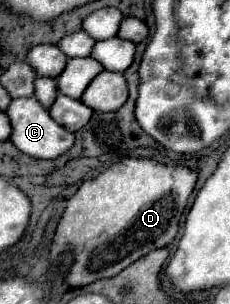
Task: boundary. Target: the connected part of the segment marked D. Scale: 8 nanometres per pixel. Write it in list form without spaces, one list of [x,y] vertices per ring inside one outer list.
[[[151,157],[123,159],[107,167],[97,177],[83,181],[77,193],[67,201],[53,237],[53,263],[59,265],[59,253],[67,247],[73,251],[75,261],[67,275],[71,287],[83,287],[97,279],[119,275],[149,251],[167,247],[175,239],[195,183],[195,169],[163,165]]]

